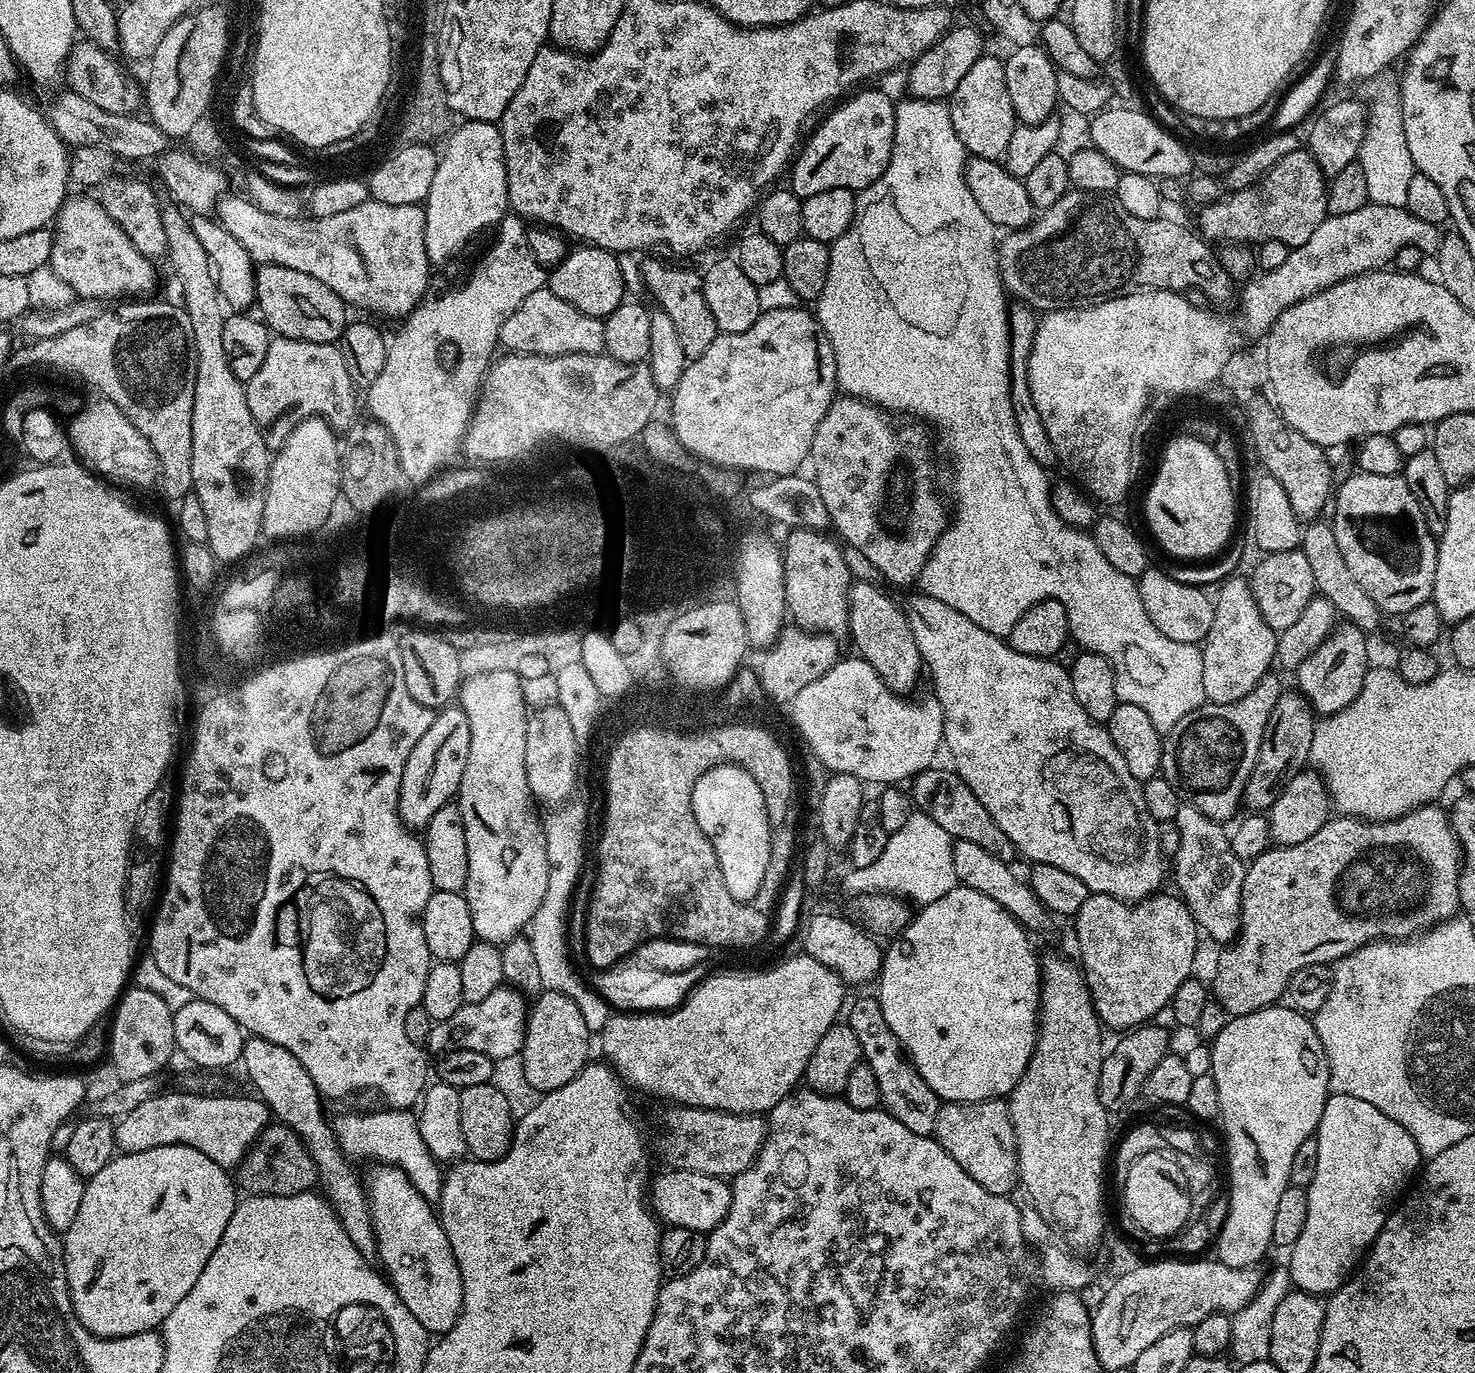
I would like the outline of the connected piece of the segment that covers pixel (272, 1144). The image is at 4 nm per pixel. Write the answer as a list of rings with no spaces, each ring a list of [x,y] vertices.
[[[279,1122],[269,1123],[259,1140],[244,1156],[234,1172],[234,1180],[256,1198],[291,1198],[299,1192],[310,1192],[317,1187],[316,1163],[308,1147],[293,1128]]]

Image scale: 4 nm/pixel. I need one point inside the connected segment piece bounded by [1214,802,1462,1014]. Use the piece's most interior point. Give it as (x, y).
(1332, 887)

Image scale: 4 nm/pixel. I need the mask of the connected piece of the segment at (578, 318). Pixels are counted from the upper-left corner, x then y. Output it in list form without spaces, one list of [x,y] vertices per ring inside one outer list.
[[[551,287],[535,290],[506,318],[499,343],[514,352],[531,352],[533,356],[561,356],[567,352],[599,353],[606,344],[606,324],[562,297]]]

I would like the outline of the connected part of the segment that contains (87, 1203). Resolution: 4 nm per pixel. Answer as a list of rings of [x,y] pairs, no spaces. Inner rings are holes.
[[[154,1146],[154,1150],[138,1150],[113,1155],[110,1163],[102,1166],[98,1174],[87,1177],[82,1194],[82,1204],[78,1206],[78,1214],[62,1232],[62,1247],[64,1249],[64,1277],[68,1280],[68,1293],[72,1299],[72,1312],[80,1320],[80,1325],[95,1336],[106,1338],[122,1338],[130,1334],[142,1334],[159,1329],[164,1321],[171,1317],[174,1306],[182,1302],[190,1294],[194,1282],[198,1282],[198,1274],[204,1272],[204,1267],[212,1262],[212,1255],[222,1242],[222,1234],[228,1232],[228,1223],[238,1207],[236,1200],[237,1185],[230,1175],[229,1169],[218,1166],[200,1150],[192,1146]]]

